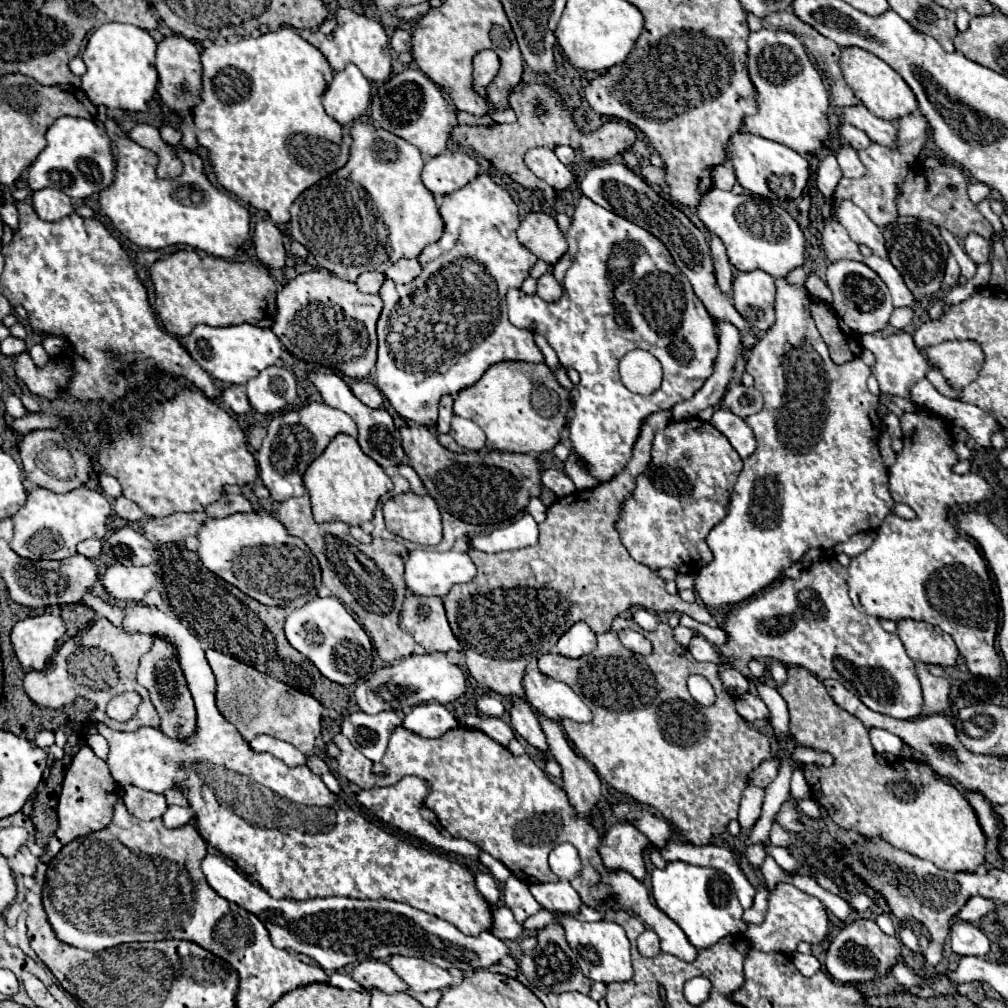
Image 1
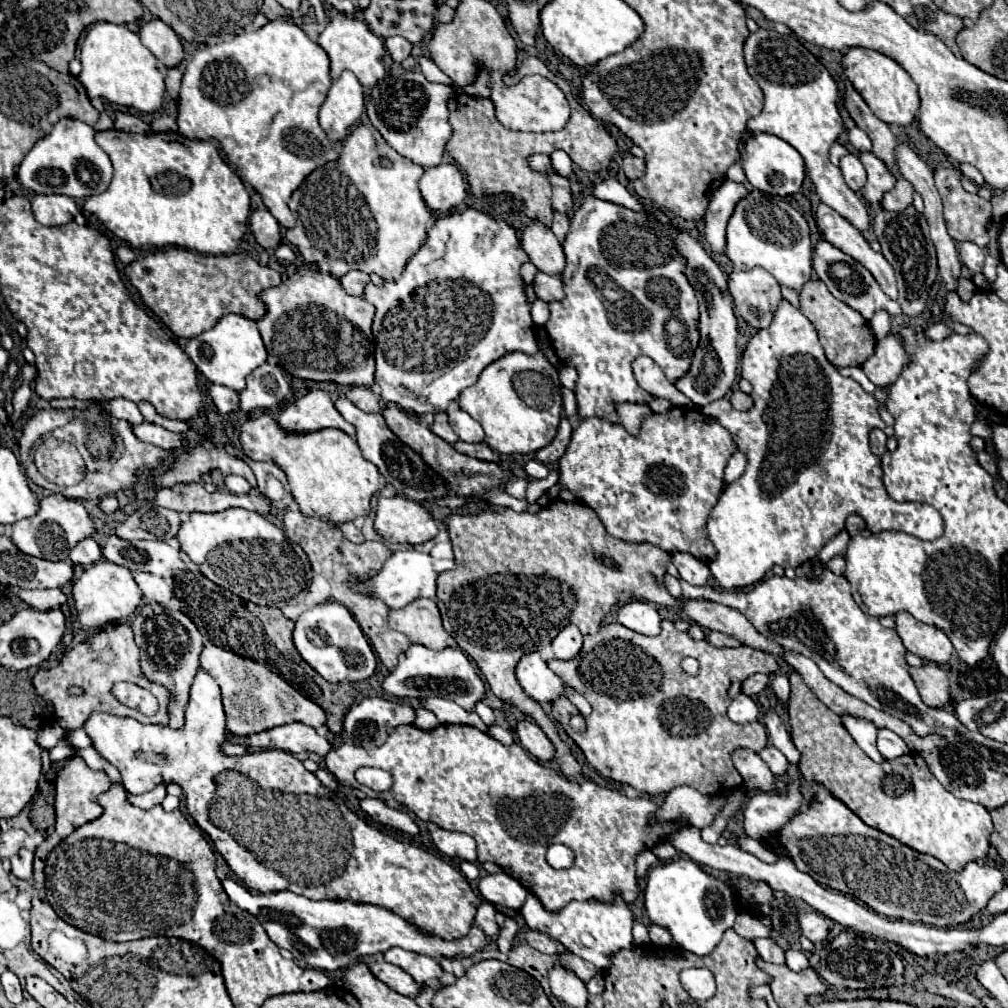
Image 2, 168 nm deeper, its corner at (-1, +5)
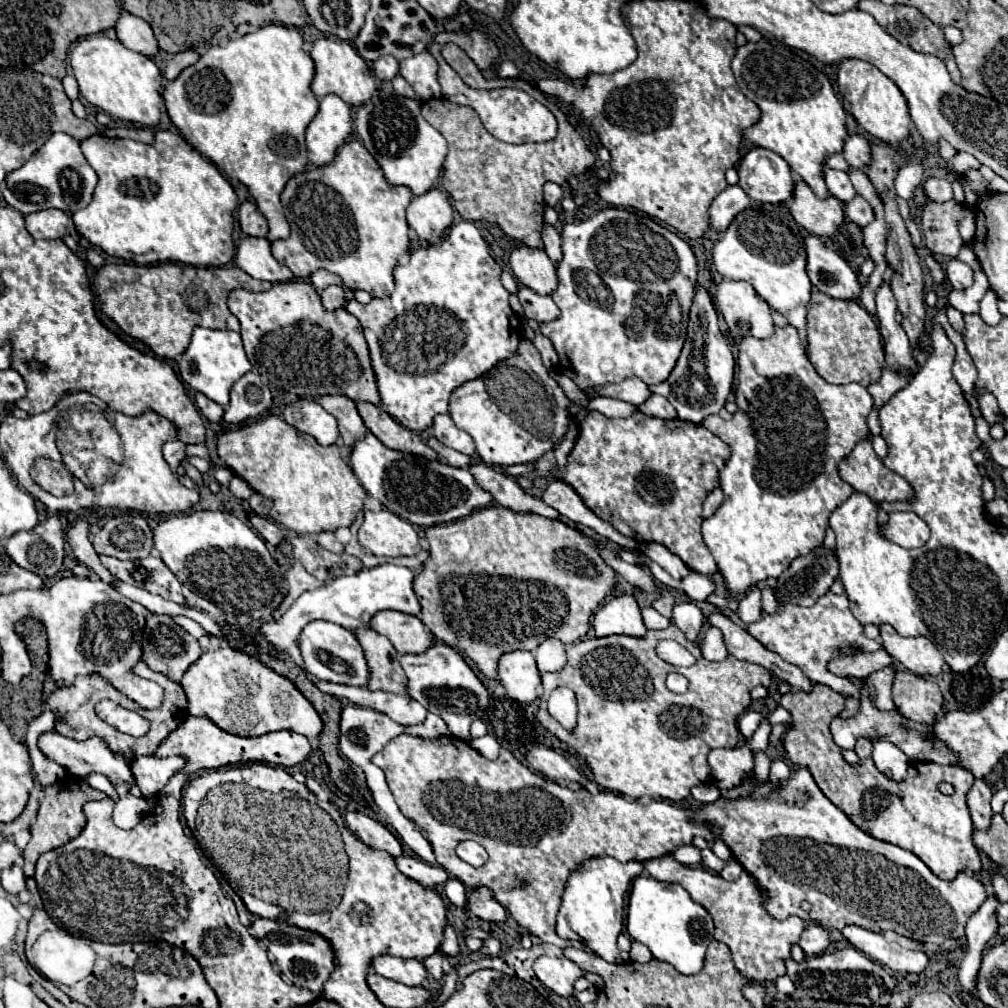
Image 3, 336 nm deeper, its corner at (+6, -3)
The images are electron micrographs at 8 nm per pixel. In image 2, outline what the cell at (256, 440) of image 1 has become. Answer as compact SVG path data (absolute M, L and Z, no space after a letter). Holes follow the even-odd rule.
M261 415L241 425L239 441L251 459L273 463L287 475L291 495L307 517L333 523L353 521L369 513L371 497L383 489L377 467L361 455L357 441L343 431L319 429L313 433L293 433L285 431L271 415Z

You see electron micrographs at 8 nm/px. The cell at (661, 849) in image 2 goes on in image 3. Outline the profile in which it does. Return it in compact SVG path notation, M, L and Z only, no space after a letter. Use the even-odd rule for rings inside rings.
M672 855L650 859L644 863L644 869L654 879L680 883L692 895L694 901L702 903L710 911L714 925L716 925L714 937L730 947L736 969L740 973L744 973L748 979L756 981L744 989L746 999L752 1001L752 1005L760 1003L764 999L766 981L776 979L778 975L786 973L784 959L790 957L790 947L798 943L798 939L806 927L804 921L798 917L788 917L786 921L774 919L764 907L764 897L762 897L762 891L760 891L756 879L746 871L742 871L738 881L730 883L730 881L722 879L718 873L686 867L686 865L678 863Z

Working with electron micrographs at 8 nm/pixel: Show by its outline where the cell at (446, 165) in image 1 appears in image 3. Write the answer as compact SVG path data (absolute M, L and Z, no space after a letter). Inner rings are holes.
M436 187L426 191L426 195L412 197L406 209L406 219L420 241L436 243L454 221L450 197Z

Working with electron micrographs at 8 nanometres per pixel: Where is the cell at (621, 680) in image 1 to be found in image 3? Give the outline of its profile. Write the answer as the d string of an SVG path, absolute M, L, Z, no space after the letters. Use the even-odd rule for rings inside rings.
M670 625L664 631L648 631L644 639L628 637L628 635L608 635L608 637L588 637L582 639L570 647L566 647L568 665L558 673L546 673L542 675L544 695L540 699L538 709L538 721L544 729L548 729L552 735L556 735L562 743L572 747L590 767L594 773L594 781L602 785L608 791L628 795L632 799L650 795L652 799L670 799L670 801L682 801L690 797L690 787L698 783L710 783L712 777L710 765L708 765L708 753L712 747L736 747L740 741L740 731L736 727L738 717L750 707L750 689L756 685L770 687L772 675L768 669L738 661L736 657L728 655L720 663L706 661L700 653L700 643L692 643L684 637L684 633ZM660 639L676 639L680 645L684 645L698 661L692 667L676 667L666 661L662 661L656 653L656 645ZM670 671L684 673L690 679L690 687L686 693L678 695L668 691L666 687L666 675ZM556 687L568 687L576 693L578 699L578 725L574 733L568 733L562 729L562 725L550 717L546 711L546 701L550 691Z

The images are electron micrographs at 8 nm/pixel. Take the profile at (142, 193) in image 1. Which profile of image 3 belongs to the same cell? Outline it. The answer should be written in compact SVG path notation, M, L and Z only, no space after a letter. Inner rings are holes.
M156 131L154 143L140 143L134 139L118 139L92 135L80 143L84 157L98 173L98 185L92 203L74 213L74 225L92 245L100 247L112 257L132 261L138 265L152 265L164 261L180 261L186 265L222 267L234 257L234 211L238 197L230 181L220 169L200 155L190 143L172 131Z

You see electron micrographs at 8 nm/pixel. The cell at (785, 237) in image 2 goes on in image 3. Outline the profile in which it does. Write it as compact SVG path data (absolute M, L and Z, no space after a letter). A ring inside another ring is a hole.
M748 207L738 213L730 227L720 235L712 251L716 271L726 279L748 281L756 293L768 301L768 305L780 311L790 325L800 333L804 348L807 348L806 309L810 303L810 279L806 275L806 251L798 231L788 225L778 213L768 209Z

